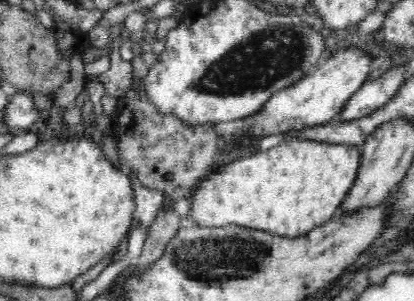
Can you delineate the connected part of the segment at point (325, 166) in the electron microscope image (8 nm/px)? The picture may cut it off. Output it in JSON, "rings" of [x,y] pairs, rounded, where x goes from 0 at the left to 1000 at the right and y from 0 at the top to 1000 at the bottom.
{"rings":[[[727,462],[686,465],[667,488],[638,502],[626,498],[609,518],[592,518],[592,525],[582,525],[582,532],[572,528],[560,542],[524,555],[510,578],[481,605],[481,621],[454,668],[449,684],[457,704],[454,724],[471,731],[471,748],[481,754],[524,757],[572,748],[597,761],[638,764],[645,774],[657,774],[674,787],[717,791],[732,784],[732,777],[742,777],[746,764],[775,751],[775,744],[790,738],[795,721],[809,718],[809,711],[819,704],[829,664],[838,658],[838,645],[848,638],[848,625],[853,625],[857,598],[862,598],[862,565],[867,565],[867,551],[872,551],[872,505],[874,488],[867,488],[867,482],[848,482],[848,475],[797,475]]]}

